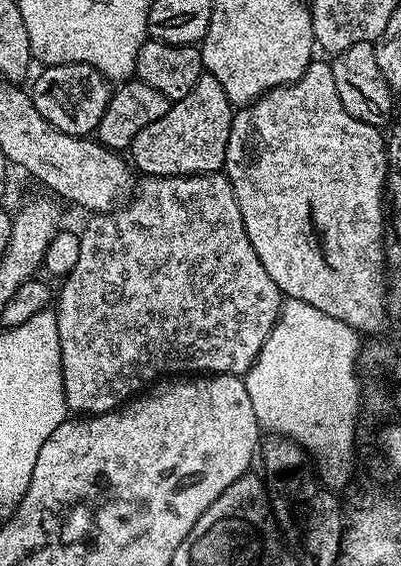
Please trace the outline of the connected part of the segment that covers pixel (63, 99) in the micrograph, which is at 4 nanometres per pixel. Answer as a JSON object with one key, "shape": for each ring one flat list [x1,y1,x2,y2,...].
{"shape":[[53,64,42,71,35,85,29,88,37,110,49,123,57,126,57,130,70,136,90,137,111,101,113,88,107,77,88,64]]}

